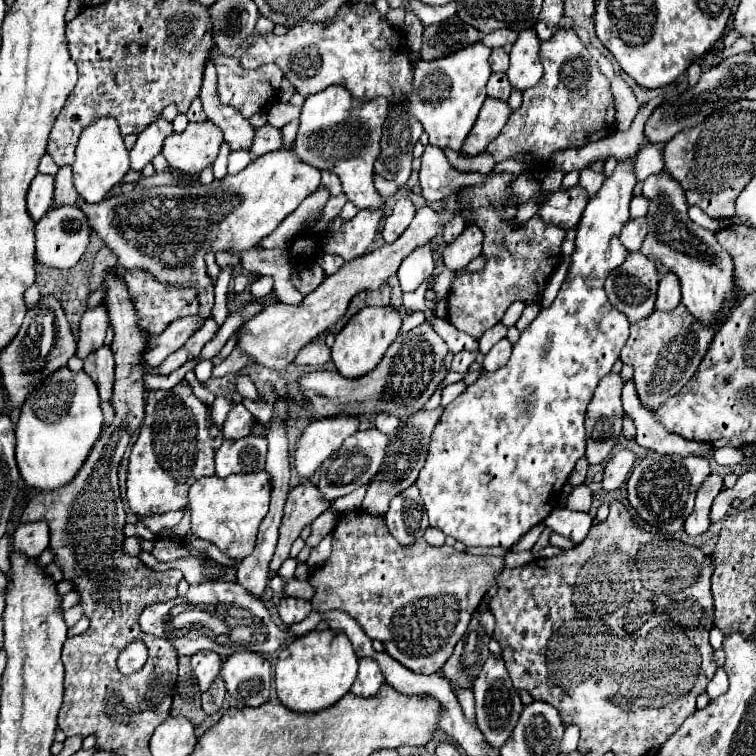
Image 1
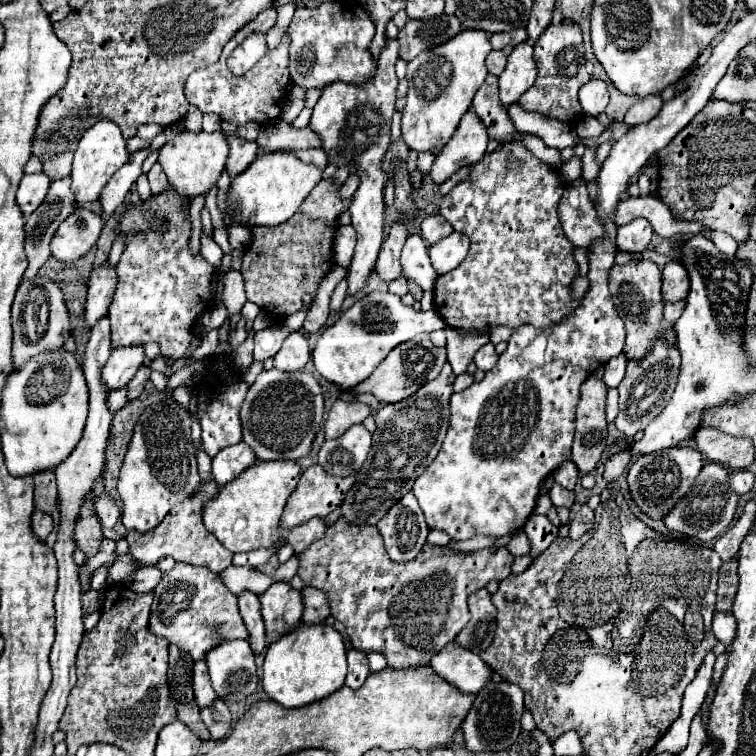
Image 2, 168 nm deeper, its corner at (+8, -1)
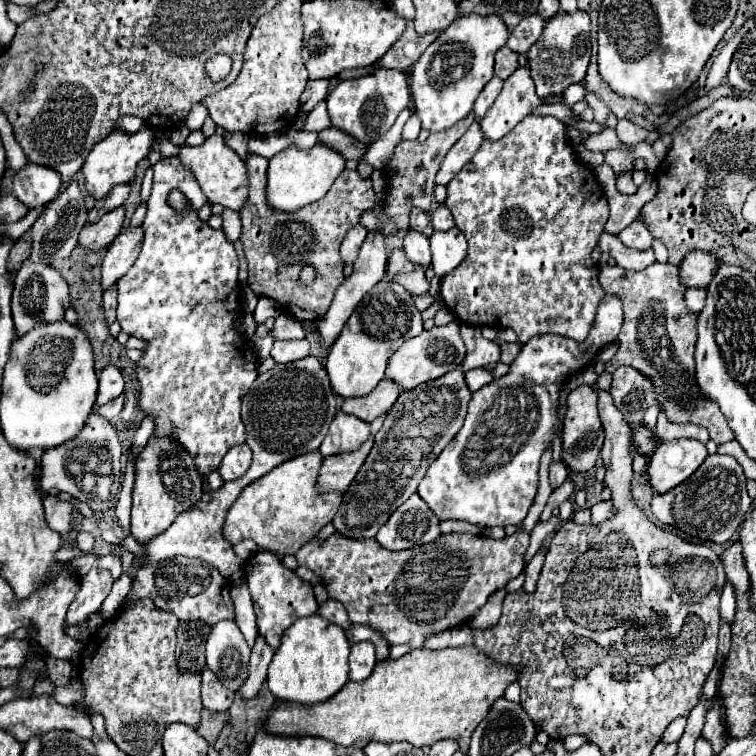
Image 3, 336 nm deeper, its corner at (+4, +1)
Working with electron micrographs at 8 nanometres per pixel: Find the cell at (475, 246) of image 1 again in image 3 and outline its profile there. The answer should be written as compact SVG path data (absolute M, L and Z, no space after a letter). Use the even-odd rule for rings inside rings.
M452 227L450 231L434 231L430 237L432 247L432 267L438 277L444 277L452 269L456 269L464 257L466 257L466 237L458 227Z

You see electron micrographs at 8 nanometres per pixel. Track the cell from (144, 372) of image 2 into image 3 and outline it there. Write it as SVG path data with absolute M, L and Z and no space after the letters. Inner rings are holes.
M124 395L116 397L114 401L110 401L110 403L102 405L102 407L94 407L94 413L98 413L100 417L104 417L104 419L110 421L110 419L114 419L122 411L122 407L124 407Z

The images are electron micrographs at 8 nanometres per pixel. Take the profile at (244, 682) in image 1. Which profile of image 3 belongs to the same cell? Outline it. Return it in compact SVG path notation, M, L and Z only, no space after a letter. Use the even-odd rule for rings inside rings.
M218 621L206 639L206 665L224 687L238 691L246 681L250 649L236 621Z

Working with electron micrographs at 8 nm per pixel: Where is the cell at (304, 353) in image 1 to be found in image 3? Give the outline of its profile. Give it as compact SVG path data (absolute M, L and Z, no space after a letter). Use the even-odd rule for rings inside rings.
M302 339L302 341L274 341L270 355L276 363L286 365L286 363L306 357L308 353L310 353L310 343L308 343L308 339Z

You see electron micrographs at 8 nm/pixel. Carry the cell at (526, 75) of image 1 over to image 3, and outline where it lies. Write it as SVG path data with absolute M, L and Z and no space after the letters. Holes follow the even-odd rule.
M520 67L504 81L502 93L480 119L480 129L488 139L502 139L538 105L542 105L542 99L536 97L530 69Z

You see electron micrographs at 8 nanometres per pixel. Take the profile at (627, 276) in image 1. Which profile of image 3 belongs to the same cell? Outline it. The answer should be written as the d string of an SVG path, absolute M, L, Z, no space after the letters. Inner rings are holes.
M606 263L600 267L600 285L606 293L616 293L620 297L622 309L624 309L624 325L622 325L620 337L618 337L620 347L618 347L616 355L606 363L606 371L614 373L616 367L622 367L622 365L634 367L636 371L640 371L644 377L648 377L652 381L652 387L656 389L656 401L660 401L670 423L694 423L694 425L706 427L710 433L710 439L716 445L732 441L734 439L732 429L728 427L728 421L720 413L718 405L714 401L704 401L704 397L700 397L700 389L696 389L694 347L696 347L696 317L698 317L698 313L692 313L684 305L686 285L680 283L678 265L654 263L644 271L626 271L622 267L610 267Z

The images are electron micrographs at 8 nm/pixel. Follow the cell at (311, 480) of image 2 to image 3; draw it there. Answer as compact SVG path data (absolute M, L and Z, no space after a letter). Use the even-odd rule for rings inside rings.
M374 435L368 437L368 441L360 447L354 449L352 453L338 453L336 457L326 457L320 469L318 477L318 487L322 491L344 491L352 483L352 477L356 477L358 469L366 461L370 449L374 443Z

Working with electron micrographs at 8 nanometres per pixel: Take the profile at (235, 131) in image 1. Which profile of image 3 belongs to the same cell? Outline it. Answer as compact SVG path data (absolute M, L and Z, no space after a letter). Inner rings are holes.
M250 155L246 161L250 195L240 211L242 219L242 235L240 241L244 245L246 261L248 261L248 285L258 297L272 297L280 303L284 313L290 313L298 321L316 321L324 317L328 311L336 287L344 281L342 275L342 259L340 259L340 243L348 229L360 223L364 211L372 211L376 207L376 195L370 179L362 179L358 171L344 169L332 189L324 199L298 209L296 213L276 213L266 201L266 169L268 159L260 155ZM304 267L314 267L316 277L310 285L300 283L300 273Z

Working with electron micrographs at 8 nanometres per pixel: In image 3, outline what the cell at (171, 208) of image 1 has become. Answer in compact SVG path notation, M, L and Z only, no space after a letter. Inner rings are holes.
M318 141L310 149L300 149L296 145L282 149L270 159L268 203L280 211L294 211L294 209L300 209L308 203L322 199L330 191L336 177L344 171L344 163L346 159L342 157L342 153L332 149L330 145L324 145L322 141Z

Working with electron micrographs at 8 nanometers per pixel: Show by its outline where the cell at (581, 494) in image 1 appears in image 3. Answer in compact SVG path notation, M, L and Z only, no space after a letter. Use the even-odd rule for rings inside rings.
M560 461L550 463L550 485L552 485L552 489L558 489L566 481L566 475L568 475L568 469L564 463L560 463Z

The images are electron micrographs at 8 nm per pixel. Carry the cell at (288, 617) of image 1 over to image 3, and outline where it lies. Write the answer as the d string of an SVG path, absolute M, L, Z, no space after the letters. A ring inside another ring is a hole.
M258 551L256 555L252 555L244 565L244 575L254 601L258 631L272 649L278 649L280 637L296 619L314 615L318 611L312 585L308 581L302 581L294 571L286 569L282 565L282 559L270 551Z

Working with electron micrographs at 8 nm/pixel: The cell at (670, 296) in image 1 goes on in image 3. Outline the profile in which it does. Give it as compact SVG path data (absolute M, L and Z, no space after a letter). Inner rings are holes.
M692 251L680 265L680 281L686 287L708 287L712 273L716 273L716 265L720 265L720 259L714 253Z

